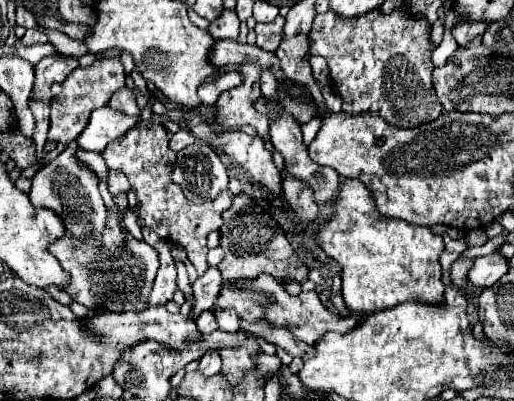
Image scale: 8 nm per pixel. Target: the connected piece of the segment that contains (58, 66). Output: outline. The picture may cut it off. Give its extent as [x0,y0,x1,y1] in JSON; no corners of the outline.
[30,51,78,101]

